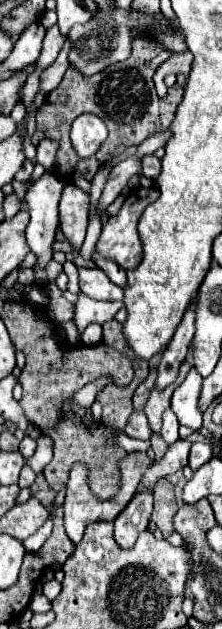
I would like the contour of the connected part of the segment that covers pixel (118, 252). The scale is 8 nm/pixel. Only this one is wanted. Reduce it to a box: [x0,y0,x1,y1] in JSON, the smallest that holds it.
[97,187,159,271]

